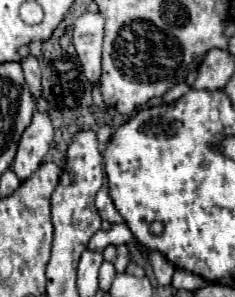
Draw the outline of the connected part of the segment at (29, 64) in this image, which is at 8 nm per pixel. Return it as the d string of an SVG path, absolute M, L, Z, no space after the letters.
M28 55L22 59L22 69L24 69L26 83L30 85L34 97L38 97L40 95L40 61L34 55Z

